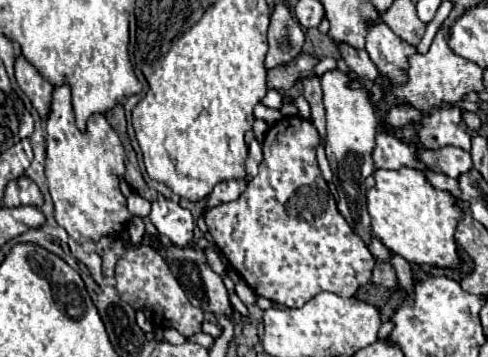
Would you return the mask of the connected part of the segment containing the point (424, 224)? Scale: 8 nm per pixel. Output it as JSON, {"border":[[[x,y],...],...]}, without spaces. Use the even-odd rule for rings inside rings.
{"border":[[[402,167],[398,171],[374,171],[376,185],[368,191],[368,213],[372,217],[372,233],[394,253],[408,263],[432,265],[442,269],[462,269],[464,263],[458,255],[454,239],[456,225],[462,217],[454,197],[446,191],[436,191],[426,177]]]}

